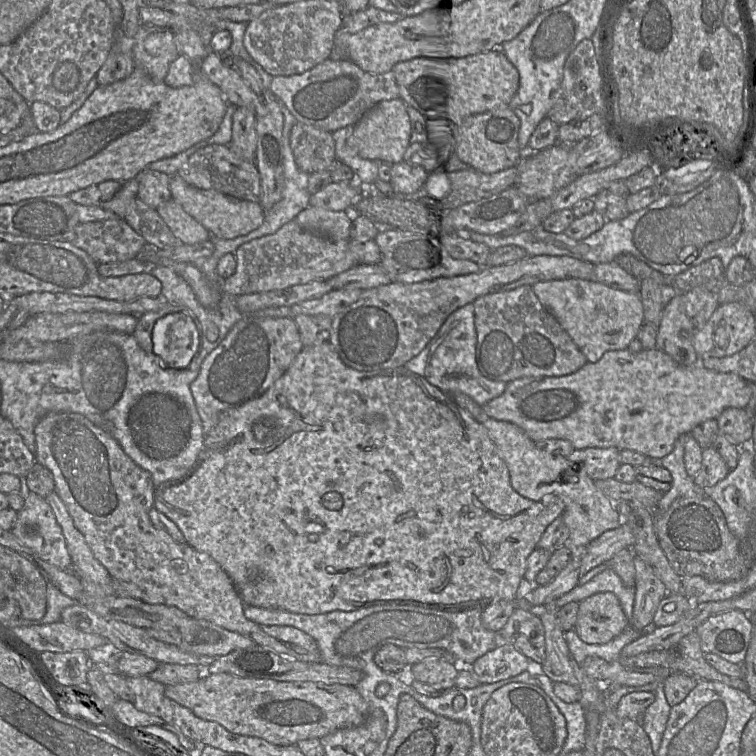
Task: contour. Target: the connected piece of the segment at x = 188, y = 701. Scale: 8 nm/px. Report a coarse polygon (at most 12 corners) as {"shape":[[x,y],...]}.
{"shape":[[207,674],[165,695],[279,746],[361,725],[354,686]]}

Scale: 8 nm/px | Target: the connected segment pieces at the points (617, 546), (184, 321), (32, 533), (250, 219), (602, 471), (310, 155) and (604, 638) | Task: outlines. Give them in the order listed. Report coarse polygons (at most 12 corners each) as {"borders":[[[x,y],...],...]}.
{"borders":[[[626,522],[604,532],[584,550],[579,576],[633,548]],[[173,313],[153,329],[154,354],[174,369],[198,352],[193,319]],[[32,491],[12,534],[42,560],[72,569],[51,506]],[[171,176],[172,198],[212,236],[233,239],[264,221],[259,202]],[[616,447],[575,449],[567,458],[594,481],[614,478]],[[297,121],[290,147],[301,171],[355,181],[332,133]],[[612,592],[579,603],[575,631],[606,644],[629,626]]]}

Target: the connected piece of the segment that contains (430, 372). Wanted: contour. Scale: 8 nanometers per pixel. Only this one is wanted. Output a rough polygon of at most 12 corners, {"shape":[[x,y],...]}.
{"shape":[[475,308],[450,314],[404,367],[483,406],[507,383],[477,365]]}

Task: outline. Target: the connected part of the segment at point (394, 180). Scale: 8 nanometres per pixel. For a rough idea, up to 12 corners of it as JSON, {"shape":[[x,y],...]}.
{"shape":[[391,165],[389,183],[395,195],[423,186],[427,165]]}

